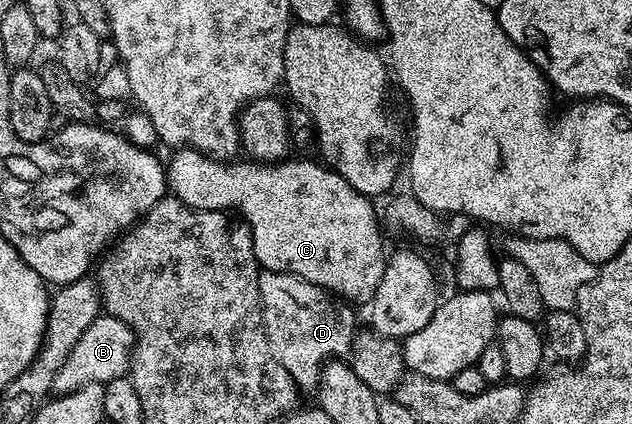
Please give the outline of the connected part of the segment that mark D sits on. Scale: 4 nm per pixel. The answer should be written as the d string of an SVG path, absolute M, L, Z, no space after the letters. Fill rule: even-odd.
M262 269L258 272L258 284L262 324L272 353L278 358L280 365L288 369L298 388L303 392L313 392L321 384L327 364L351 354L356 334L354 315L349 311L351 308L339 305L329 291L304 281L299 275Z

